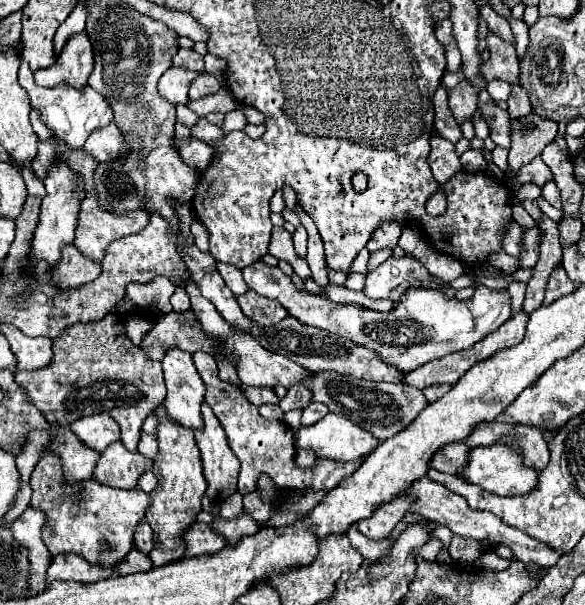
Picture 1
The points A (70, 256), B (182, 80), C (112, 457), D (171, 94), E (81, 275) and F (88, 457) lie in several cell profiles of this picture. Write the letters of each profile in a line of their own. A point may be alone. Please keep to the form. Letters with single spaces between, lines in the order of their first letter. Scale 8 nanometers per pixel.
A E
B D
C
F

